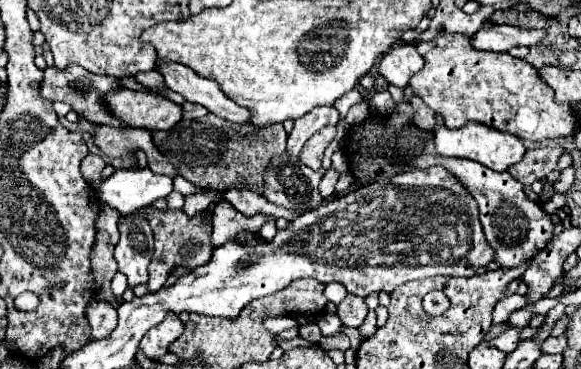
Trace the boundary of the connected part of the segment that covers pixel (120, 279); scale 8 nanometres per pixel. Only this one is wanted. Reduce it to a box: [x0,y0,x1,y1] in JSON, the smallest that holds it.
[111,274,128,299]

